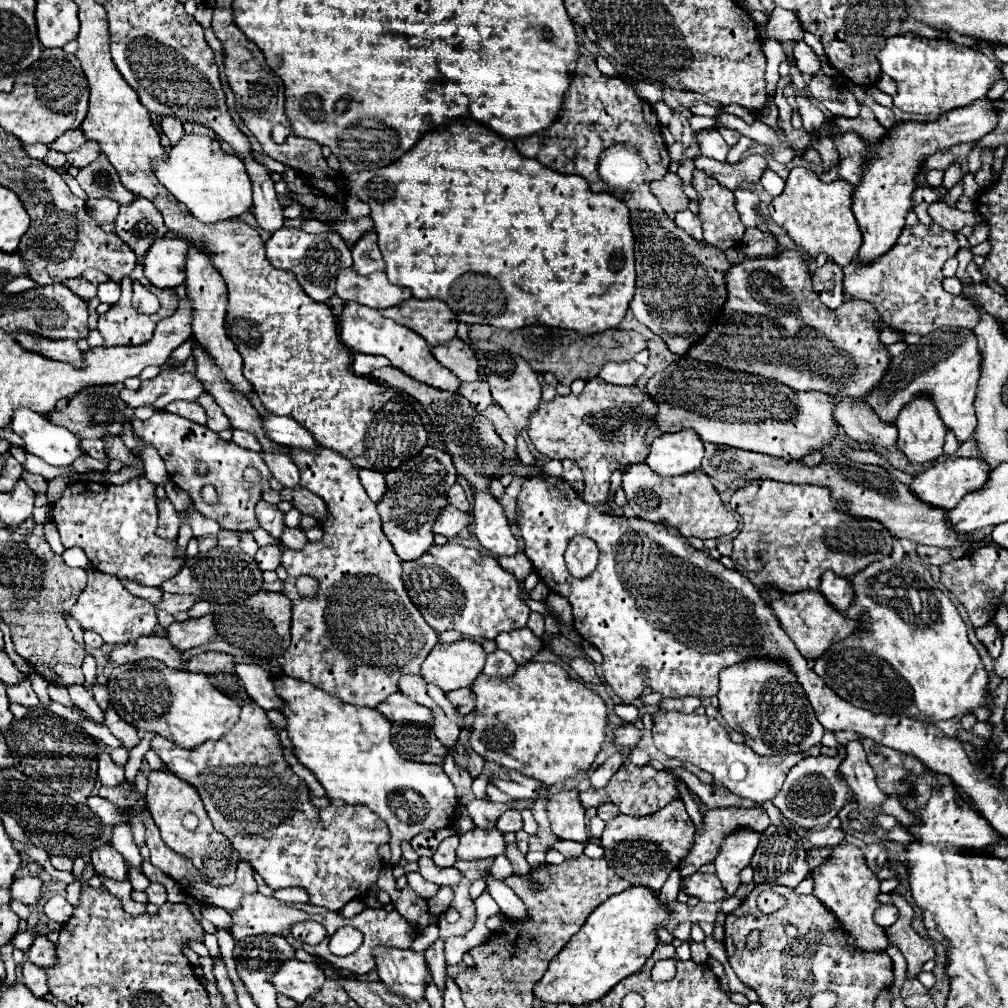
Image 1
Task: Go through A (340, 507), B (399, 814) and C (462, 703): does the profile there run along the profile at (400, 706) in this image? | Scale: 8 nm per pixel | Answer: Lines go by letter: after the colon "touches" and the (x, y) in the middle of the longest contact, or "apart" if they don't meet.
A: touches (386, 698)
B: touches (383, 715)
C: apart

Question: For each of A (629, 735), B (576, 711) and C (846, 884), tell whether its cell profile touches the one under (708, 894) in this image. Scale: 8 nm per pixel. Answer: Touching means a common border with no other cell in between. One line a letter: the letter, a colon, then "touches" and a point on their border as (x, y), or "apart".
A: apart
B: apart
C: apart

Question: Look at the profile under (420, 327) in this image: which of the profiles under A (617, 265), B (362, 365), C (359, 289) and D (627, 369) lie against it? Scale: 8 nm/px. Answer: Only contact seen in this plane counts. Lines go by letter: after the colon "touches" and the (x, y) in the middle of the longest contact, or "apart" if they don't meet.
A: touches (439, 299)
B: apart
C: touches (396, 304)
D: apart

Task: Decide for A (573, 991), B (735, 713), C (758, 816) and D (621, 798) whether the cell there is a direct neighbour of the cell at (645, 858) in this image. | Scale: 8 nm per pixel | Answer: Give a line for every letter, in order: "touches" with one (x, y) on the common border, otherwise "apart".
A: touches (644, 887)
B: apart
C: touches (686, 852)
D: touches (651, 813)

